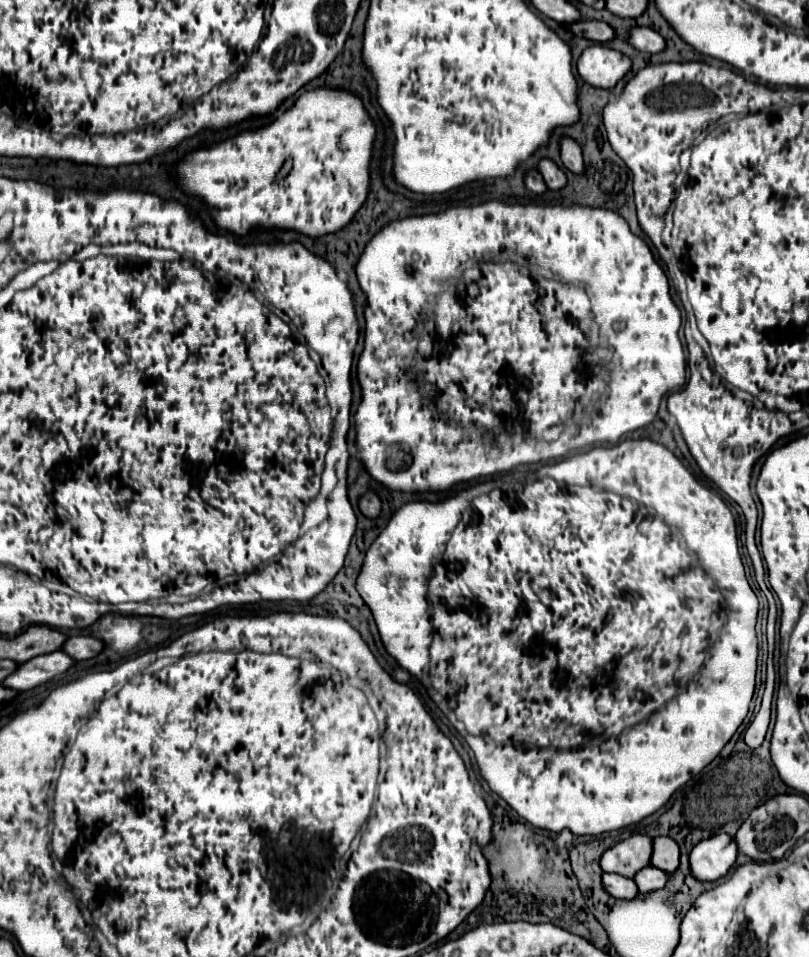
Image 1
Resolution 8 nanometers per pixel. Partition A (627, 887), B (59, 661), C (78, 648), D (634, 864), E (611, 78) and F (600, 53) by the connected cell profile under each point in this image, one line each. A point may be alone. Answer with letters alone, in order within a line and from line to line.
A
B
C
D
E F

